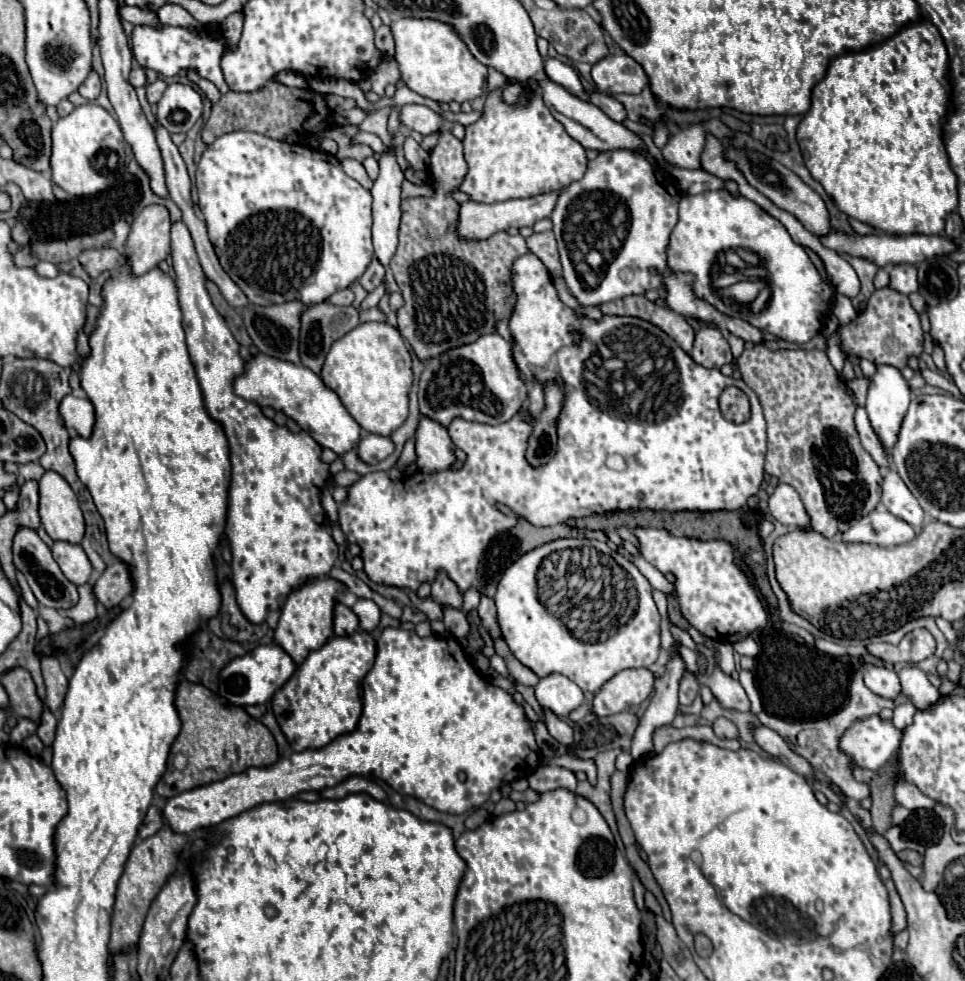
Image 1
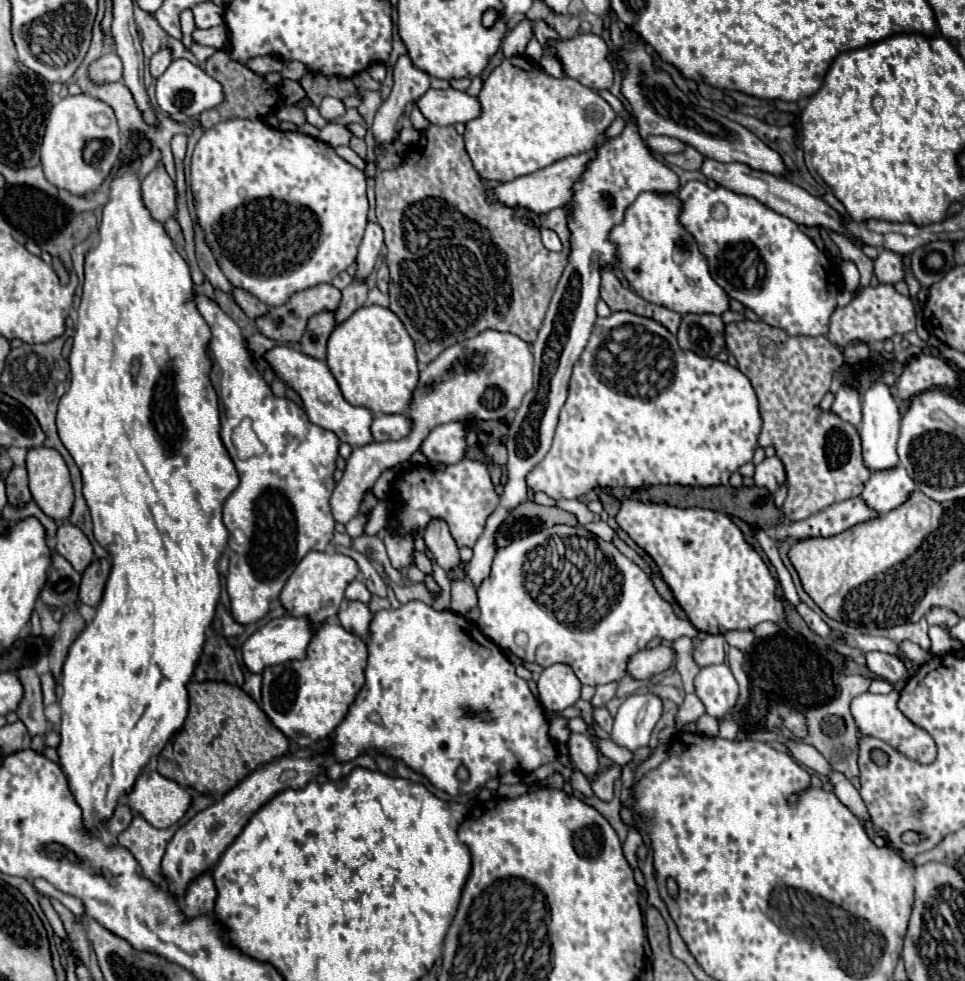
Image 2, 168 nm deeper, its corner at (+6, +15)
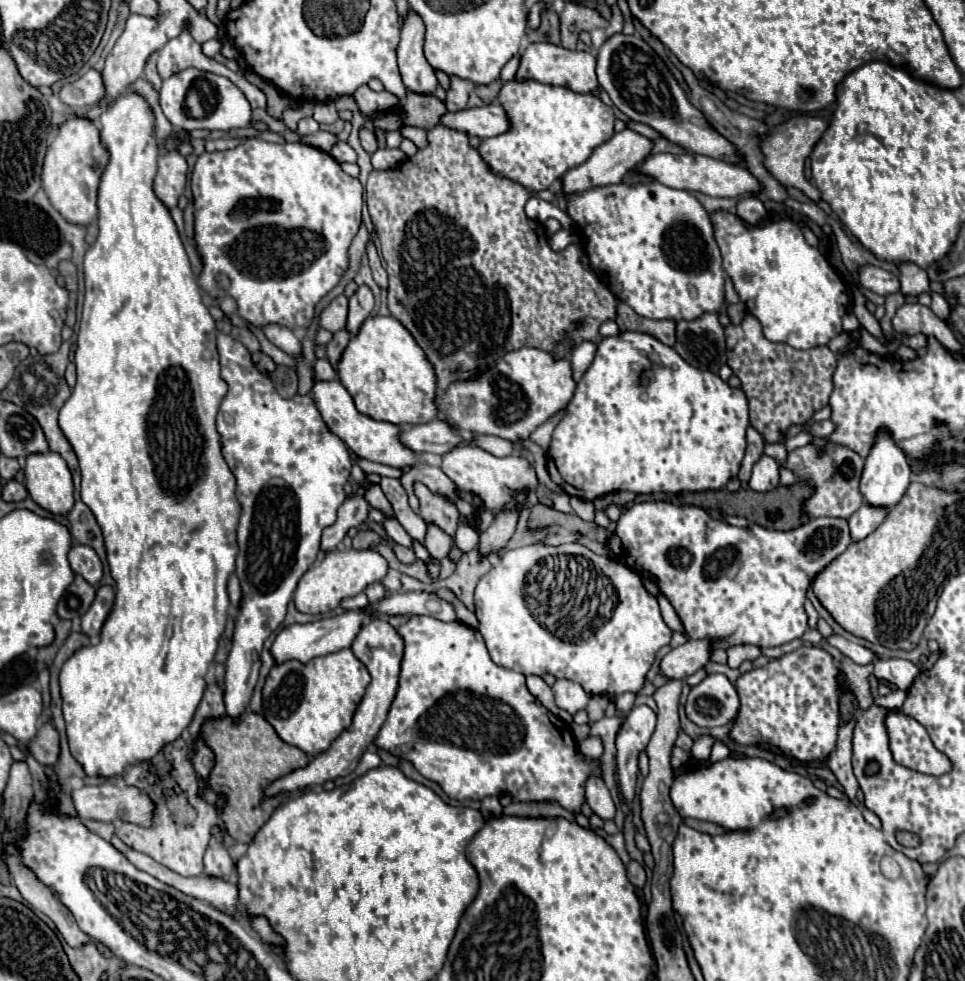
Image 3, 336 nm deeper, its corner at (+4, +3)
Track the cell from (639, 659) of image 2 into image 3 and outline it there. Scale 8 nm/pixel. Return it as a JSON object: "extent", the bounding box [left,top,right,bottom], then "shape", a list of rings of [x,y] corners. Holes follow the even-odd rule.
{"extent":[661,639,713,679],"shape":[[[691,639],[675,649],[671,649],[661,659],[661,671],[667,679],[687,679],[695,671],[703,669],[711,661],[713,641]]]}

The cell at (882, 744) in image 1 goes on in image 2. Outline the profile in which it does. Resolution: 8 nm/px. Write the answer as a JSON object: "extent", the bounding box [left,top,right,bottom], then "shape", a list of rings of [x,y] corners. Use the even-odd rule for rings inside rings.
{"extent":[851,691,937,763],"shape":[[[891,691],[887,695],[861,693],[859,697],[855,697],[855,701],[851,701],[851,715],[853,715],[861,735],[877,737],[877,739],[883,739],[897,747],[905,745],[905,753],[915,753],[915,761],[931,763],[937,755],[935,741],[931,739],[931,735],[927,731],[923,731],[921,727],[915,727],[909,719],[905,719],[905,715],[897,709],[897,699],[899,699],[897,691]]]}

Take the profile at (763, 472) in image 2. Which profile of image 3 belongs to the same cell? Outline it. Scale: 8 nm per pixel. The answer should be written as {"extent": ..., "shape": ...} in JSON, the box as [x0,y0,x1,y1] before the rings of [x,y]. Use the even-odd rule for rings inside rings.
{"extent":[749,455,779,491],"shape":[[[761,455],[761,459],[753,467],[753,475],[749,479],[749,487],[753,491],[771,491],[779,485],[779,465],[773,457]]]}

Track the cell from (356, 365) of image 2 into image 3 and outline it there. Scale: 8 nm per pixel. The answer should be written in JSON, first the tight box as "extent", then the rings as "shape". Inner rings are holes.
{"extent":[339,317,437,425],"shape":[[[369,317],[359,333],[351,337],[339,361],[339,381],[353,397],[357,409],[377,421],[395,425],[421,425],[437,417],[437,381],[431,361],[413,335],[395,317]]]}

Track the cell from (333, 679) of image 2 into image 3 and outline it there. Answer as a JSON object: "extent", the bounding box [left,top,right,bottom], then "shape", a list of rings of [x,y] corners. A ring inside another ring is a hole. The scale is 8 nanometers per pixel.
{"extent":[263,649,369,757],"shape":[[[339,649],[337,653],[313,657],[307,663],[295,659],[285,661],[275,665],[265,679],[263,717],[273,725],[285,743],[299,747],[309,757],[317,757],[329,749],[343,729],[351,725],[353,713],[361,703],[369,681],[369,671],[351,649]]]}

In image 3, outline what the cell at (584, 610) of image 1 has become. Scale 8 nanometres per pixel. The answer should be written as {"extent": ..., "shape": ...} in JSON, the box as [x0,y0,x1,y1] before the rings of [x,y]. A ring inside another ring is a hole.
{"extent":[475,530,671,697],"shape":[[[537,530],[529,545],[509,549],[503,557],[499,557],[475,589],[479,633],[487,643],[491,659],[505,669],[519,671],[523,675],[551,673],[557,679],[575,681],[587,695],[615,697],[625,691],[639,693],[657,651],[671,641],[671,629],[659,613],[657,599],[643,589],[641,577],[627,565],[595,555],[579,543],[543,547],[544,533]]]}

